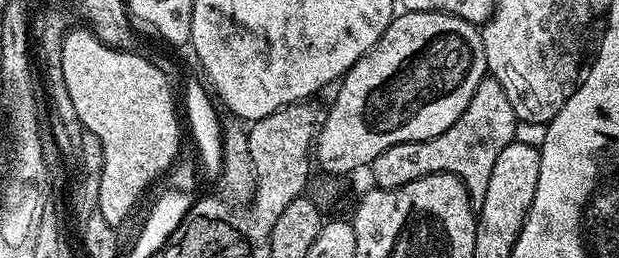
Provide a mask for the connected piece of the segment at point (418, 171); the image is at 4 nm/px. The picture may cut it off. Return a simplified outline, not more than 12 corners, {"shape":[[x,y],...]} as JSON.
{"shape":[[487,78],[431,140],[397,144],[368,165],[379,188],[447,172],[477,210],[518,122]]}

